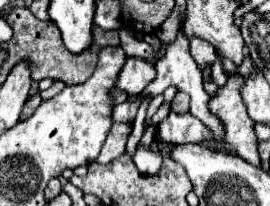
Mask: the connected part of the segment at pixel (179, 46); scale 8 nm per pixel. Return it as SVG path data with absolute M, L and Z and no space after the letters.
M180 24L180 30L178 30L176 40L174 40L172 44L168 44L168 50L166 50L164 58L156 62L156 72L158 72L158 76L156 76L154 84L150 84L150 86L144 90L144 94L150 92L152 96L156 96L156 94L162 94L162 92L164 92L166 88L170 88L170 86L176 86L178 90L190 94L190 112L192 112L192 116L196 116L204 126L208 126L208 130L214 134L216 140L224 142L224 126L222 126L222 120L220 120L218 116L214 116L214 114L210 112L210 108L208 108L210 96L206 94L204 86L202 86L202 72L200 72L198 64L196 64L194 58L190 56L190 48L188 48L188 40L186 40L186 34L184 34L184 30L182 30L182 24Z

